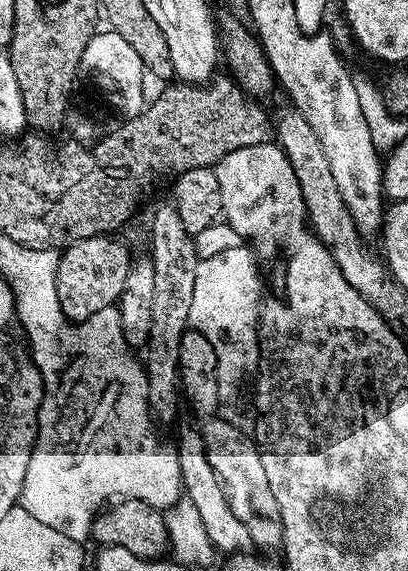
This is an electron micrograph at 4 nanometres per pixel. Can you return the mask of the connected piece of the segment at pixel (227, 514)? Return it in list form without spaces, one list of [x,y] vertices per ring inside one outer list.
[[[197,425],[183,426],[179,437],[177,456],[182,469],[183,484],[187,486],[188,498],[192,499],[195,507],[199,509],[199,515],[207,529],[207,535],[216,550],[225,551],[227,555],[250,552],[254,548],[252,547],[254,534],[248,522],[234,511],[227,498],[224,484],[211,467],[207,452],[208,448],[202,430]]]

